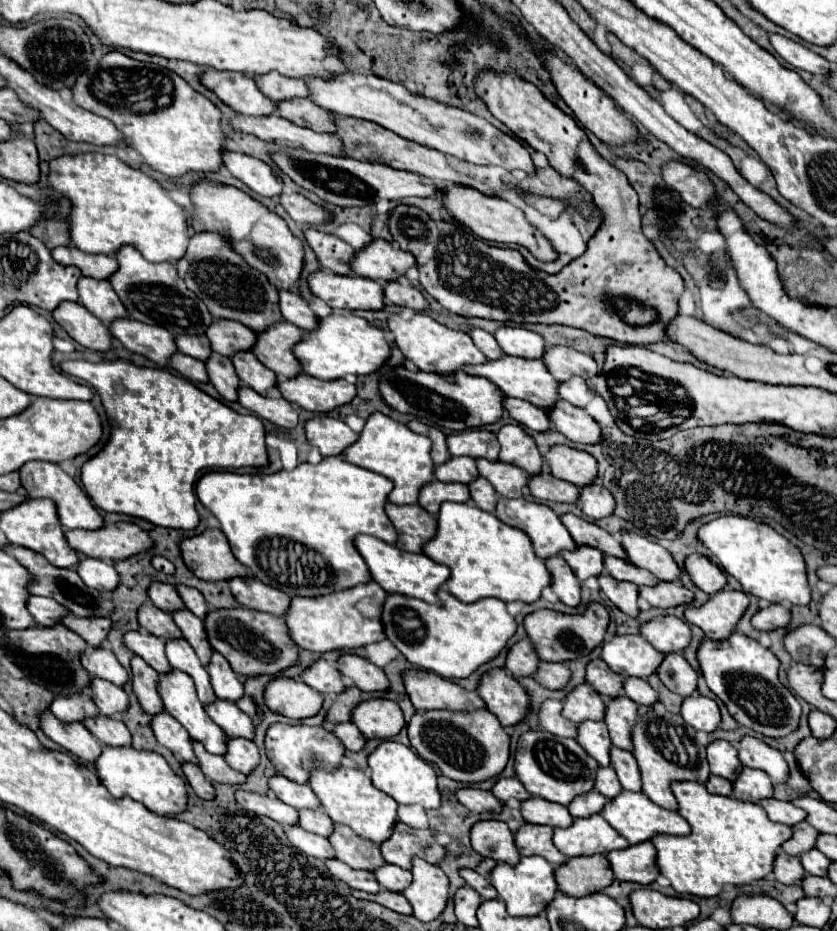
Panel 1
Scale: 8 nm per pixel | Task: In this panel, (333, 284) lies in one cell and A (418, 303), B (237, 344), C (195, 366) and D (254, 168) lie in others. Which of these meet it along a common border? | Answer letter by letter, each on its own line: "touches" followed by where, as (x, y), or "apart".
A: touches (384, 294)
B: apart
C: apart
D: apart

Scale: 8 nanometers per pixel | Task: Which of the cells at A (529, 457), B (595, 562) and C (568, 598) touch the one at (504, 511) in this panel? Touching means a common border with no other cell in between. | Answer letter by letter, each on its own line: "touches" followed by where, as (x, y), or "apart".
A: apart
B: touches (568, 550)
C: touches (552, 558)

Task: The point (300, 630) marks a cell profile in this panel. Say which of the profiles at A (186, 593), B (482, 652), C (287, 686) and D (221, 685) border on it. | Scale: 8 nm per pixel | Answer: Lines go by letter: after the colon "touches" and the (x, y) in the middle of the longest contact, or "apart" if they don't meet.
A: apart
B: touches (381, 617)
C: apart
D: apart

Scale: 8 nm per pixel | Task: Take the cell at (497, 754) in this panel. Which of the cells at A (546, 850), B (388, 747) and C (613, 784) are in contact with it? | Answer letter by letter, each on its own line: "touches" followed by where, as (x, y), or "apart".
A: apart
B: touches (422, 757)
C: apart

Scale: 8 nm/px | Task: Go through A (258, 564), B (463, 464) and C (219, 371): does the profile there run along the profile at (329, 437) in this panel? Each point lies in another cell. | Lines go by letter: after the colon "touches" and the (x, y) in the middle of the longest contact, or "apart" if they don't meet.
A: touches (333, 455)
B: apart
C: apart

